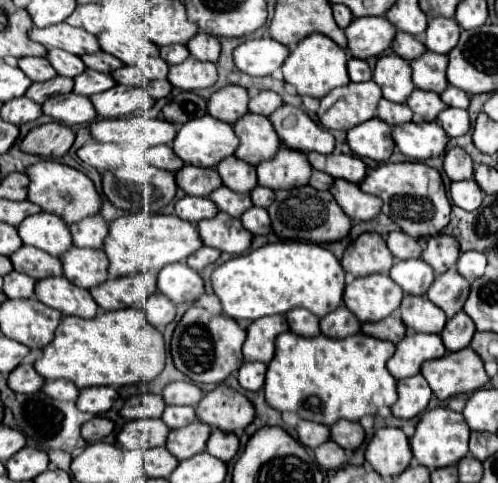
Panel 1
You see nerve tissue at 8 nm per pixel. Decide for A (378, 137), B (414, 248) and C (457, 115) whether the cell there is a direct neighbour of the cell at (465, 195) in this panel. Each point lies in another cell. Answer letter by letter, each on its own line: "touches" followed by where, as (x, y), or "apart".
A: apart
B: apart
C: apart

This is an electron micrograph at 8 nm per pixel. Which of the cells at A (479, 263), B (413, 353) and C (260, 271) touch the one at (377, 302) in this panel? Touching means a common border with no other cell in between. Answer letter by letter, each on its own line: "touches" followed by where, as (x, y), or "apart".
A: apart
B: apart
C: touches (343, 292)

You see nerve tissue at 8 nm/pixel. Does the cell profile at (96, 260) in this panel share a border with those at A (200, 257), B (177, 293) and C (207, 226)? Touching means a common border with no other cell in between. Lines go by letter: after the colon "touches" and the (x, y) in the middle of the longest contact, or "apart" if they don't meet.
A: apart
B: apart
C: apart

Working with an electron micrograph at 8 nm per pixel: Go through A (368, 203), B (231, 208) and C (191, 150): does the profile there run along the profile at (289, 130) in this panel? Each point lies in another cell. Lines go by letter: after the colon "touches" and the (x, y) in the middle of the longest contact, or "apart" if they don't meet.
A: apart
B: apart
C: apart

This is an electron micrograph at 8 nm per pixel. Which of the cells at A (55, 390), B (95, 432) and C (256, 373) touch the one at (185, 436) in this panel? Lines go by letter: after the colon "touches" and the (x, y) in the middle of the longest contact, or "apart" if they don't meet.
A: apart
B: apart
C: apart

